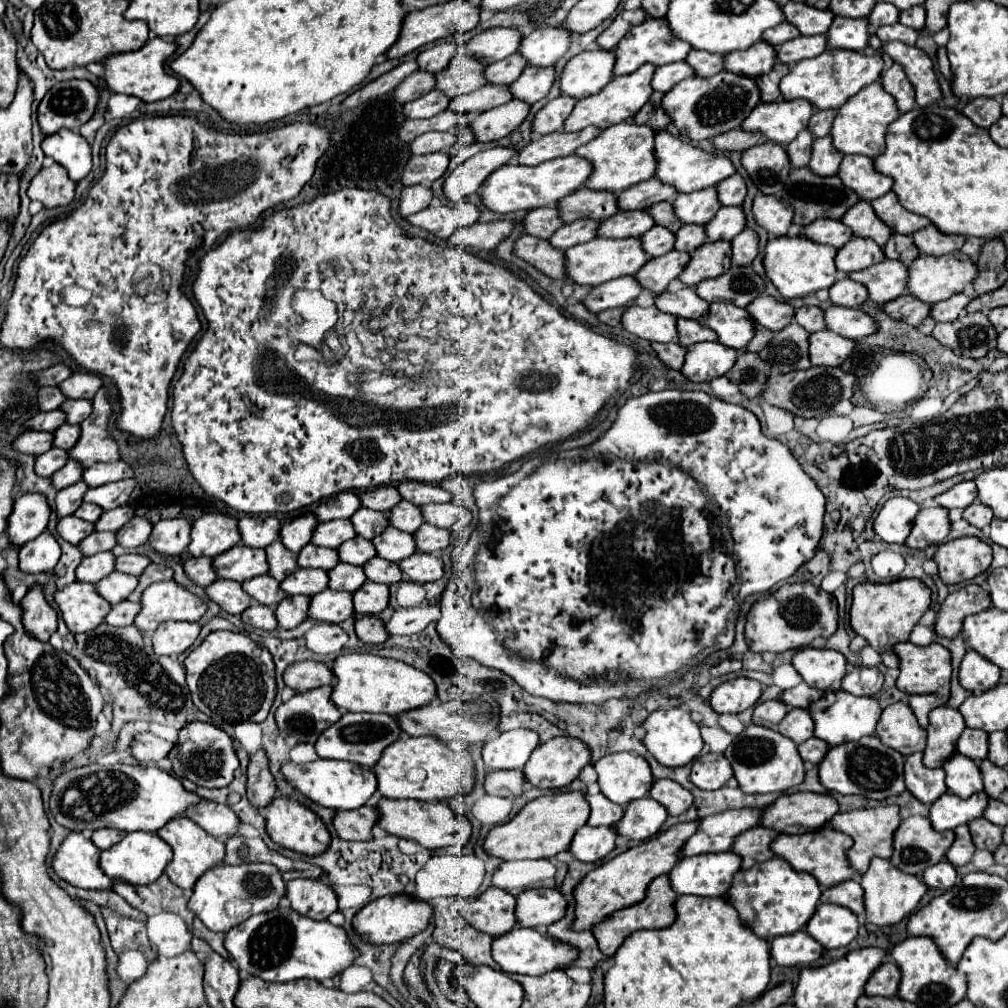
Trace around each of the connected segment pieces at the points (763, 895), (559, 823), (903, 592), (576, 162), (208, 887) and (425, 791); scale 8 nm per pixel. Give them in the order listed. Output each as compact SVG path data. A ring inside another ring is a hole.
M773 857L747 871L739 871L729 889L729 901L741 919L763 939L791 935L801 931L817 909L821 885L809 873L795 871L785 859Z
M583 791L547 793L543 797L537 797L535 801L529 801L507 823L493 827L485 839L485 851L503 861L555 857L557 853L569 849L575 831L587 823L587 817L589 817L589 809Z
M915 577L897 579L891 583L859 583L853 589L851 627L857 635L865 637L867 643L883 657L885 667L897 667L899 657L895 657L893 645L909 639L911 629L929 609L929 603L931 603L931 589L921 579ZM883 635L889 635L887 641L883 641Z
M577 155L553 159L553 161L535 165L535 167L523 167L519 163L507 163L487 177L485 187L479 191L479 195L481 195L481 203L493 213L529 211L529 209L543 207L543 205L553 207L561 197L577 191L589 175L591 175L589 161L581 159Z
M243 863L237 867L231 865L217 865L203 873L199 881L193 887L193 895L189 899L189 909L209 927L211 931L221 931L227 933L247 917L255 913L265 913L271 911L279 905L279 901L285 897L287 889L281 879L281 873L275 865L271 863ZM251 887L267 887L267 891L261 889L251 889Z
M401 737L383 751L375 765L375 775L377 789L385 799L417 799L435 803L457 795L469 795L475 785L475 763L469 753L469 767L463 767L457 753L435 737Z

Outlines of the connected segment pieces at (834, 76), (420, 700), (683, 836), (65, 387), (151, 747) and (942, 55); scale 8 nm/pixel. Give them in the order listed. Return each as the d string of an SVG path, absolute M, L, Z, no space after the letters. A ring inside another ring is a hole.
M827 49L815 59L803 59L791 67L791 71L781 79L781 97L787 101L805 99L817 109L839 109L847 97L853 97L863 87L875 83L883 71L883 59L879 55L865 55L857 51Z
M349 653L349 655L339 655L333 665L333 673L337 683L333 685L333 695L331 701L347 711L355 713L387 713L387 715L401 715L411 709L419 709L429 705L437 697L437 689L433 679L395 659L383 659L377 655L367 655L367 653Z
M699 821L675 825L669 831L663 831L649 841L627 849L625 853L605 861L603 865L597 866L587 877L577 885L575 889L575 929L591 929L597 923L601 923L605 917L609 917L613 911L619 911L623 907L635 905L643 901L647 885L651 879L669 873L669 869L675 867L675 863L681 859L681 847L685 841L697 831Z
M75 371L71 377L57 385L69 399L93 399L101 389L101 379L87 371Z
M141 733L135 737L131 749L133 749L133 757L139 763L147 763L147 761L157 763L159 759L165 759L169 755L169 751L173 749L173 743L151 733Z
M939 45L939 49L937 49L937 63L939 63L939 71L945 75L945 79L951 81L951 71L949 71L949 61L947 61L947 53L945 53L945 45Z

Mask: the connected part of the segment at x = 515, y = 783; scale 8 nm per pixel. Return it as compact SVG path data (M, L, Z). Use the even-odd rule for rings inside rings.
M491 771L485 777L485 791L499 797L517 797L523 793L525 781L523 771Z

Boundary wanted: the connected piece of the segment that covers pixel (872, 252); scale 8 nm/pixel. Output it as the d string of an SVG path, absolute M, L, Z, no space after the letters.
M851 237L835 255L835 267L843 273L867 269L879 261L883 261L883 249L875 241Z

